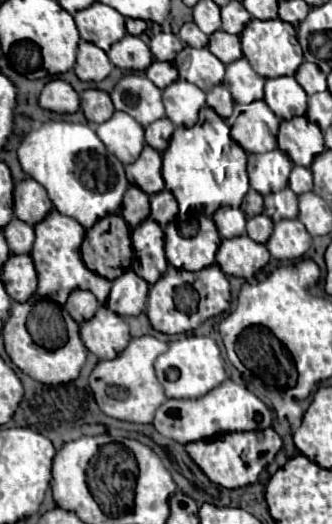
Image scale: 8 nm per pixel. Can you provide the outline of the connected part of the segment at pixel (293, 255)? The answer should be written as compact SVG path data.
M283 219L275 223L275 231L265 243L275 259L299 259L311 245L311 235L299 219Z

